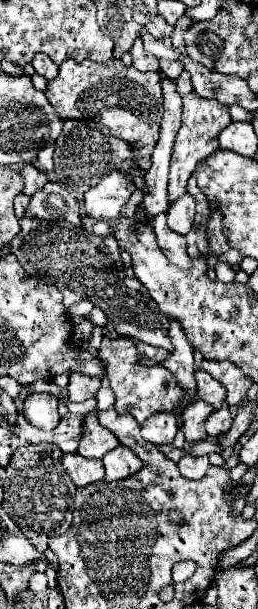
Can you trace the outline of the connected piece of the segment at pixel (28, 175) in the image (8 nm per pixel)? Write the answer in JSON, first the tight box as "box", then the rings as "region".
{"box":[20,164,48,196],"region":[[[26,164],[24,168],[20,168],[20,176],[22,176],[22,182],[24,182],[24,194],[32,196],[38,188],[44,188],[48,178],[44,172],[40,172],[38,168],[34,168],[32,164]]]}

